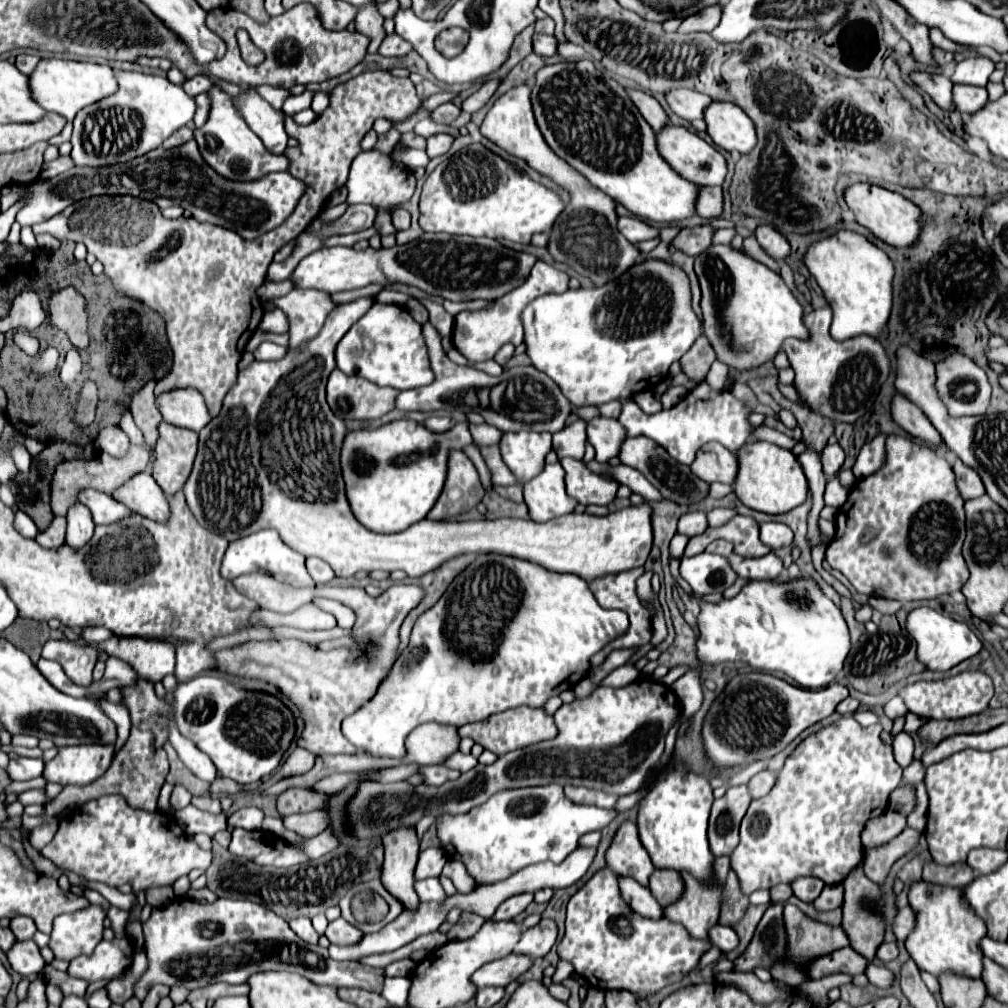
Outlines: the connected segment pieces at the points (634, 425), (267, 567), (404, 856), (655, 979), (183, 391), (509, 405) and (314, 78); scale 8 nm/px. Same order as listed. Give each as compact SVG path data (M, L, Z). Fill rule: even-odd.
M707 382L697 384L679 404L657 414L641 412L641 408L631 398L619 398L619 402L619 422L627 430L627 436L647 436L655 440L681 464L691 464L697 450L707 442L721 442L727 450L737 452L749 440L753 440L753 432L757 428L749 422L753 410L743 400L735 398L731 390L715 390Z
M259 530L255 534L249 534L245 538L233 540L225 552L223 558L223 566L221 566L221 576L231 580L237 578L241 574L247 572L267 572L273 578L277 578L279 582L287 582L291 586L315 586L311 576L305 570L305 556L301 556L299 552L295 552L293 548L289 548L277 530Z
M399 828L383 836L385 862L381 882L407 910L417 910L419 896L413 888L415 864L419 856L419 838L415 828Z
M605 866L595 872L569 900L567 904L567 932L557 946L561 960L569 960L591 986L601 990L629 990L639 996L647 996L659 992L661 988L679 982L685 974L689 974L703 952L709 948L703 940L693 940L681 924L673 924L669 920L649 920L631 910L631 906L621 898L619 878L617 874Z
M177 388L161 394L159 412L163 414L165 422L195 432L211 422L211 412L205 404L205 398L195 388Z
M423 324L423 336L429 346L429 360L435 375L435 382L425 388L403 390L395 398L397 410L419 410L419 412L435 412L445 410L453 412L453 396L455 410L461 412L479 412L487 424L503 430L503 432L519 432L519 430L535 430L535 432L559 432L565 426L565 420L571 412L569 400L561 394L557 384L543 372L533 366L515 366L505 368L501 376L489 376L471 366L459 366L445 356L439 332L431 324Z
M297 4L295 8L287 10L281 16L273 16L267 24L259 24L251 16L245 16L233 8L215 8L207 14L207 26L227 42L227 54L221 60L217 60L217 64L213 62L209 66L211 74L239 86L269 84L269 86L291 88L295 84L323 82L343 72L349 72L353 66L357 66L365 58L369 46L369 38L361 32L325 30L319 22L315 6L311 4ZM239 28L245 28L255 46L263 50L265 60L261 64L251 66L241 58L235 40L235 32Z

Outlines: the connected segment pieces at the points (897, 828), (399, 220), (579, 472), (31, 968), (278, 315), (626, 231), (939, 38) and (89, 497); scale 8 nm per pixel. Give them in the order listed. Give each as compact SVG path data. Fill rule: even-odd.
M887 810L885 814L881 814L881 816L867 822L867 826L861 834L861 842L869 850L869 848L881 846L881 844L889 842L891 838L899 836L905 828L907 828L905 816L901 816L899 812Z
M397 206L395 210L393 210L393 224L395 224L395 228L397 230L405 230L405 228L409 228L409 222L411 222L411 214L403 208L403 206Z
M563 458L561 466L565 468L565 486L567 494L575 498L579 504L601 504L607 506L613 502L619 482L615 478L607 478L603 474L591 472L583 460Z
M33 940L15 942L15 946L7 952L7 958L9 958L11 968L15 972L19 972L21 976L39 974L45 968L45 960L43 960L43 956Z
M273 310L273 312L265 312L263 320L261 320L261 330L265 332L275 332L275 334L285 334L289 332L289 320L285 316L285 312L281 310Z
M619 218L617 220L617 228L631 244L637 244L641 240L649 240L649 238L657 238L659 236L657 228L645 224L639 218Z
M931 28L931 42L933 42L937 48L949 50L949 52L953 52L953 54L957 54L957 52L967 52L967 50L969 50L967 46L959 46L959 44L951 42L949 38L945 38L937 28Z
M83 490L79 494L79 502L91 510L93 522L97 526L115 524L133 514L133 512L129 512L129 508L125 508L125 504L121 504L119 500L113 500L111 496L97 492L97 490Z

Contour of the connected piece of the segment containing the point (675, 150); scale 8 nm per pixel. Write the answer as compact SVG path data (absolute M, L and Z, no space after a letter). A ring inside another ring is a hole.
M669 124L667 128L663 128L657 134L657 146L659 146L659 154L671 164L673 170L677 170L683 178L693 180L699 186L723 186L725 176L727 176L727 162L723 158L723 154L719 154L711 144L707 144L703 138L699 138L697 134L689 132L687 128L681 126L673 126Z

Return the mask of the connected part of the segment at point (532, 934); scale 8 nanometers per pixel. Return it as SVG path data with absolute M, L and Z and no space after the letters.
M543 918L535 928L523 932L521 940L515 944L513 954L523 954L529 958L545 956L557 940L557 926L553 920Z

